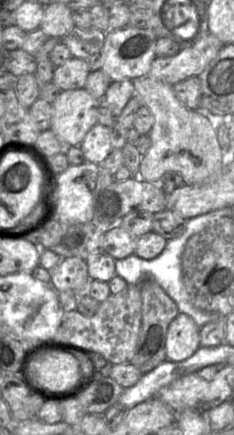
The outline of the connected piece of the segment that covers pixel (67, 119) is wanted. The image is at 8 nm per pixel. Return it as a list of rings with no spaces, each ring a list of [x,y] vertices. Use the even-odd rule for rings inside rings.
[[[85,88],[61,91],[51,103],[50,130],[67,147],[79,146],[98,121],[101,100],[93,98]]]

